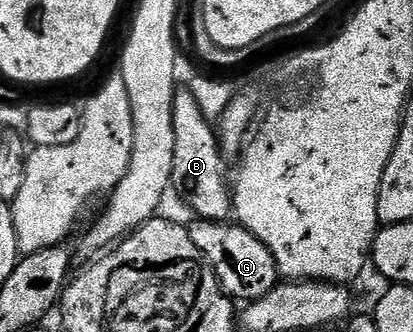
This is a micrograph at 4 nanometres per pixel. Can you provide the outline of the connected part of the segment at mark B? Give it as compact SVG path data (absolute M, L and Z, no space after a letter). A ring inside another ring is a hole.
M191 89L177 90L172 116L174 117L174 165L171 186L184 198L184 203L193 211L193 216L208 219L212 223L231 220L234 215L233 192L230 190L230 175L224 172L226 156L220 145L217 128L204 114Z

